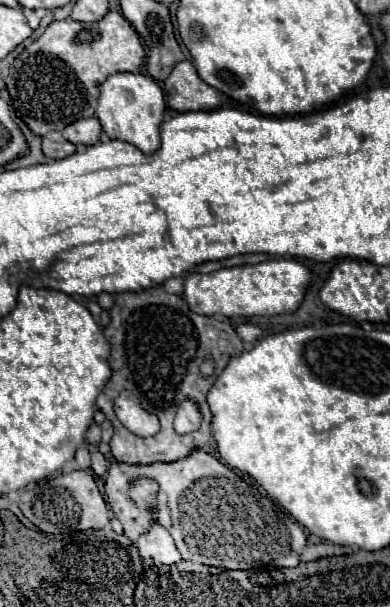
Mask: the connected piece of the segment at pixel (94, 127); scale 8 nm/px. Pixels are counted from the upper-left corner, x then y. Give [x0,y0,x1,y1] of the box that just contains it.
[62,118,102,144]

